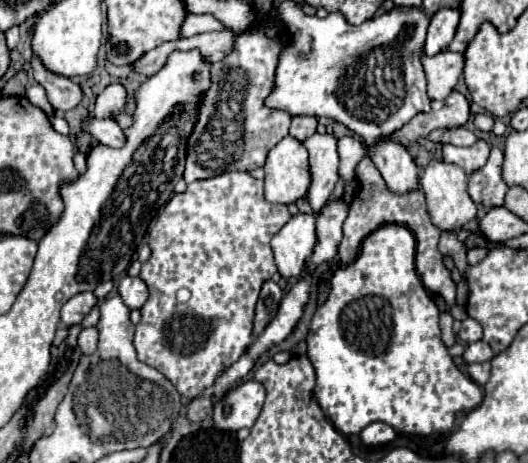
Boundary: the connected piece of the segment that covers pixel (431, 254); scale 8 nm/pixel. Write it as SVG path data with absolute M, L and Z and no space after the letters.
M363 157L363 161L359 161L359 165L355 167L355 177L359 183L359 193L355 193L353 203L351 203L351 211L349 217L345 219L343 225L343 241L339 245L339 259L343 265L349 265L351 261L355 261L355 257L359 255L361 243L363 239L373 233L375 229L379 229L381 225L387 223L399 223L411 229L411 233L417 237L417 273L423 281L423 285L431 291L431 293L439 293L447 305L455 305L455 283L449 275L449 271L443 265L443 255L437 249L441 231L431 223L429 213L427 213L427 205L425 205L425 195L421 189L413 189L411 193L391 193L379 173L379 169L375 169L373 161L369 157Z

